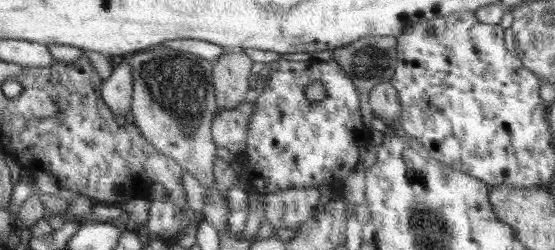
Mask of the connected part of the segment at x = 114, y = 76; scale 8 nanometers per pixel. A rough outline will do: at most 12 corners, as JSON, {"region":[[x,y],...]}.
{"region":[[130,62],[113,68],[103,80],[103,100],[114,115],[131,110]]}

